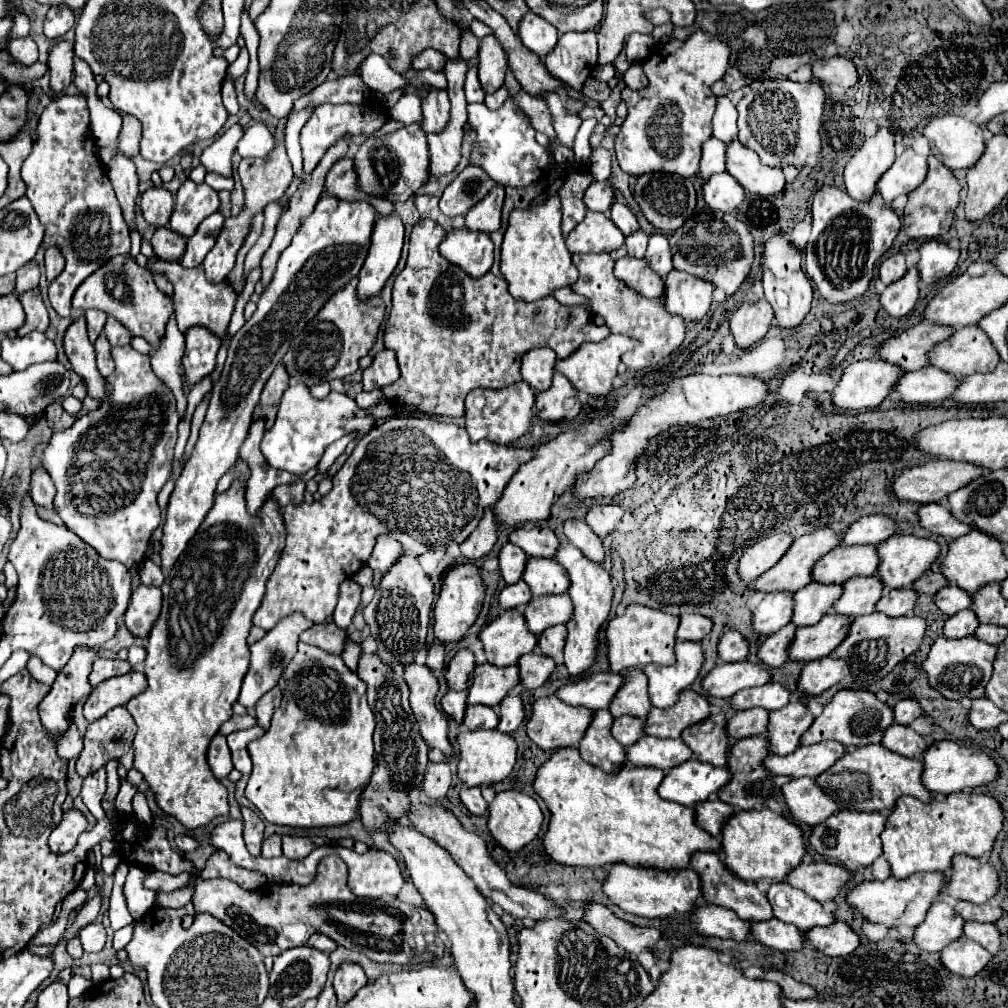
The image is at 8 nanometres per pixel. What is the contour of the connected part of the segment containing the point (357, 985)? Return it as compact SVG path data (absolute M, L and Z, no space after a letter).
M342 964L342 968L334 974L334 990L338 996L338 1004L346 1004L354 998L354 994L368 984L366 974L356 964Z

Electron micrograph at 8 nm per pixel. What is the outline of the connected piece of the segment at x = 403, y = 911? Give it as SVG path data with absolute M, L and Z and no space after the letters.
M326 856L326 858L322 858L322 862L318 866L318 874L316 874L314 882L308 886L268 884L258 890L242 890L232 880L202 880L200 876L188 874L188 872L170 876L170 874L158 872L158 870L154 870L146 876L144 886L154 892L174 892L174 890L194 884L194 896L192 896L194 910L206 912L206 914L218 918L220 922L224 922L226 926L230 926L234 932L238 932L242 938L246 938L254 948L258 948L258 952L262 956L280 956L288 948L304 946L308 942L308 938L316 932L326 934L328 938L332 938L336 944L340 944L344 948L360 948L360 952L374 962L412 964L416 954L424 954L424 962L432 962L434 958L438 958L446 952L444 938L434 924L434 916L428 910L424 910L420 906L412 906L412 904L404 906L398 900L390 904L382 898L372 900L372 898L354 896L346 886L346 874L348 874L348 868L338 856Z

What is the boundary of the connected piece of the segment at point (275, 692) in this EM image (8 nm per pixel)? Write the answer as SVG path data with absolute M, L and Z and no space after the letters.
M278 686L272 688L270 692L266 692L266 694L260 698L260 702L258 702L258 706L256 706L258 726L262 726L264 730L270 726L272 714L274 714L274 710L280 706L280 702L282 702L282 692L280 692Z

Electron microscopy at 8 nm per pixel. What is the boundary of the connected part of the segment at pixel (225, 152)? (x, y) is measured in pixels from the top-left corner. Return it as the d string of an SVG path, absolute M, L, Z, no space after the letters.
M234 124L232 128L228 128L220 138L214 140L214 144L210 144L202 156L200 156L200 164L208 170L208 172L218 172L222 176L232 176L232 154L236 150L238 140L242 138L244 128L240 124Z

